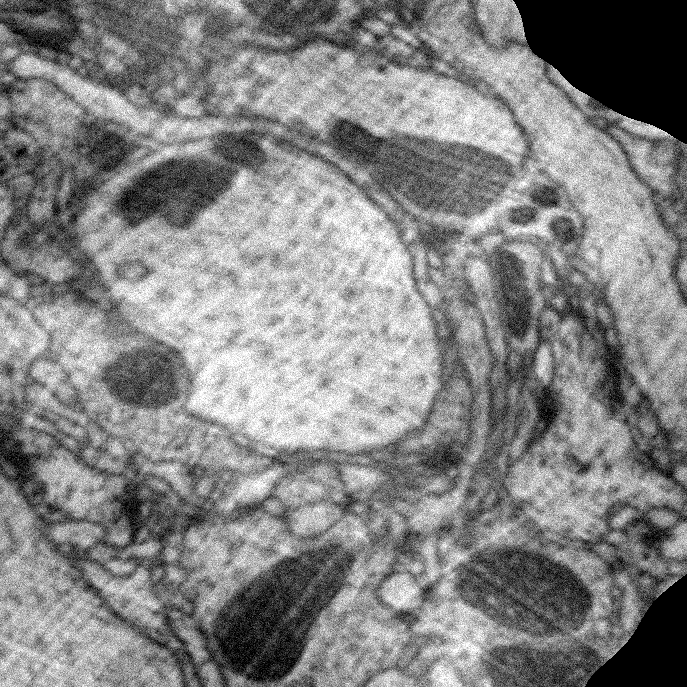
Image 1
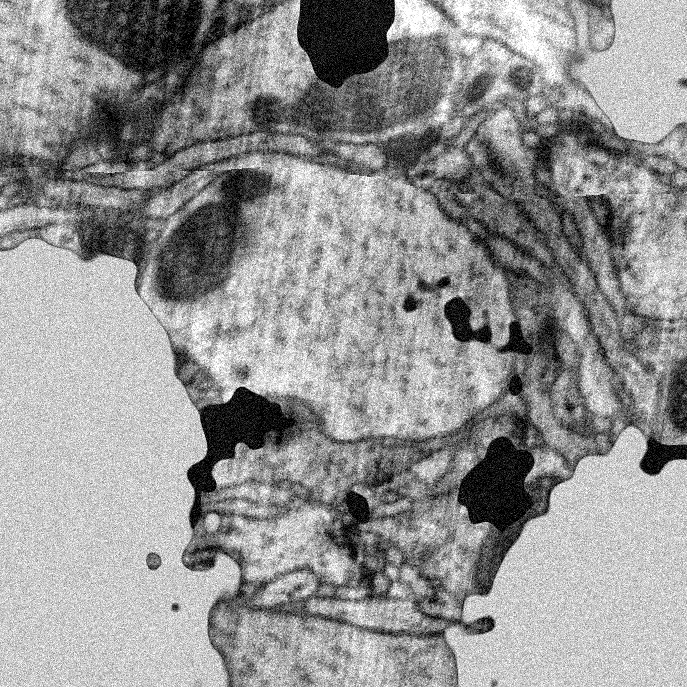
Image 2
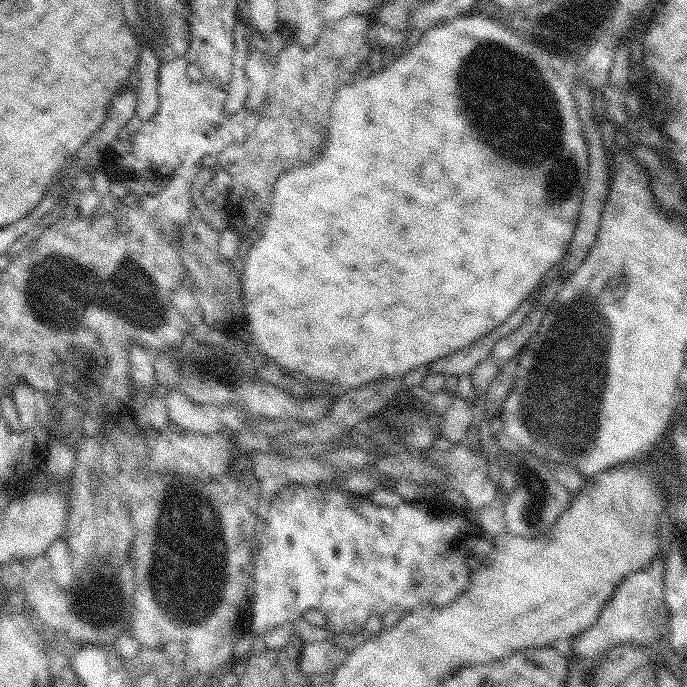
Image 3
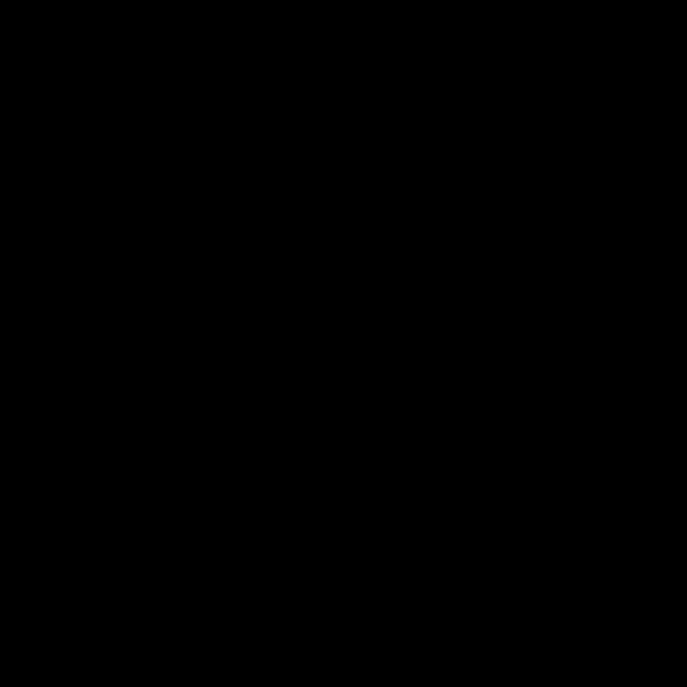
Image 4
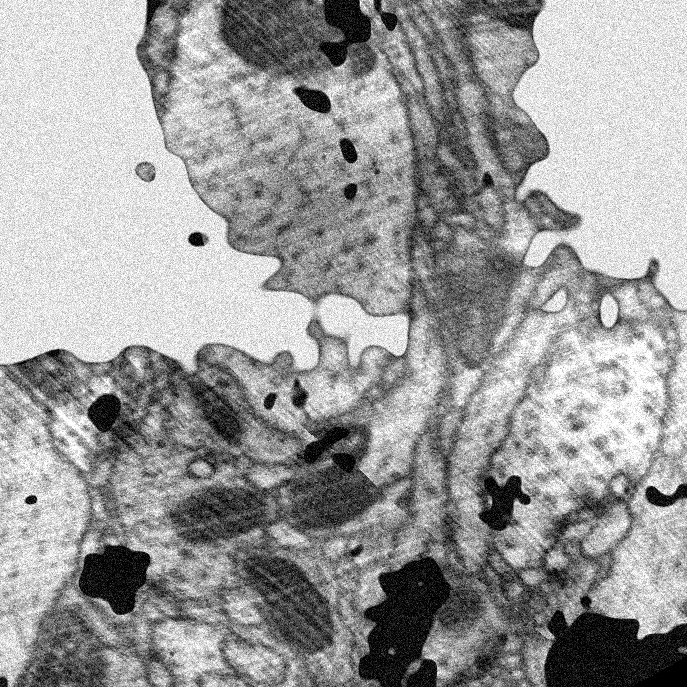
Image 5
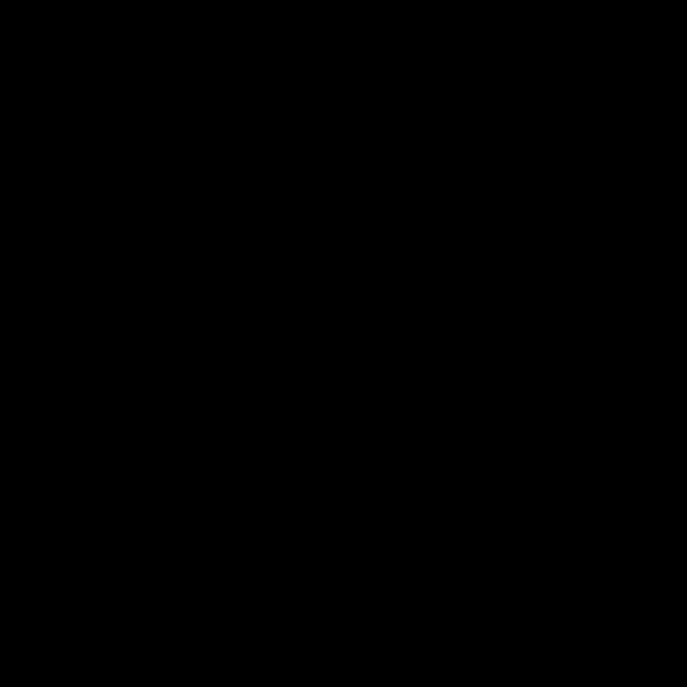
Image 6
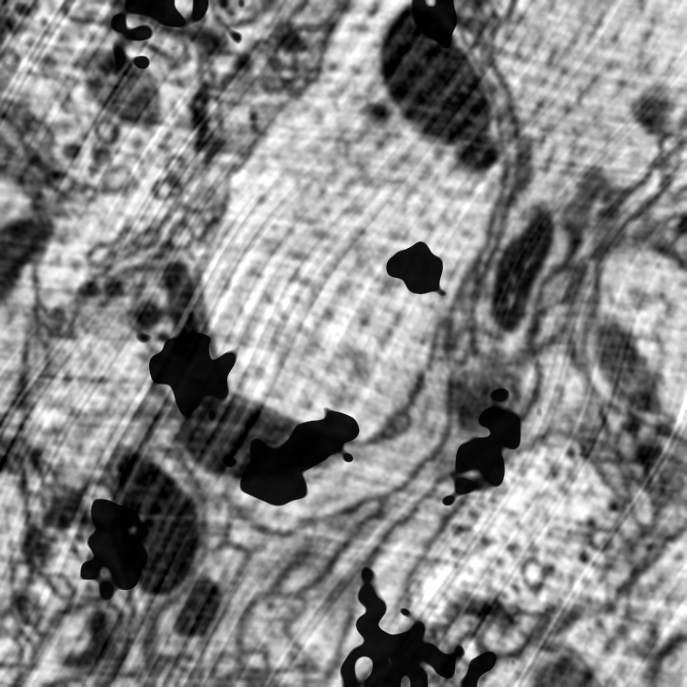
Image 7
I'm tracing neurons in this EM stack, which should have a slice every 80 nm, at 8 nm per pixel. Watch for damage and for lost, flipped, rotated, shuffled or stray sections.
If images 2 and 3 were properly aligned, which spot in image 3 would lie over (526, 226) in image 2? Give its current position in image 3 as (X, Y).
(384, 426)

